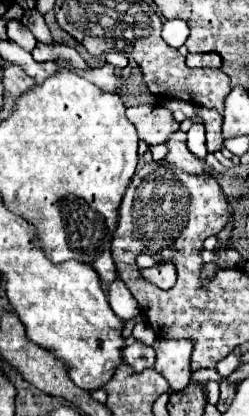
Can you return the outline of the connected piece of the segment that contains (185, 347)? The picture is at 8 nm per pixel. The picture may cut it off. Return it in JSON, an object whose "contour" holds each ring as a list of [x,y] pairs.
{"contour":[[[156,338],[152,344],[156,350],[156,370],[168,380],[172,392],[184,390],[190,382],[190,354],[192,342],[190,340],[164,340]]]}

